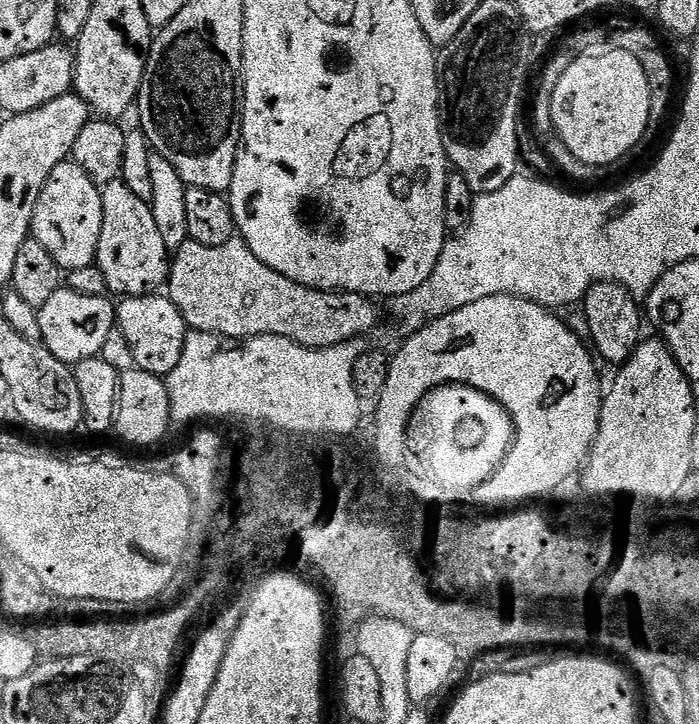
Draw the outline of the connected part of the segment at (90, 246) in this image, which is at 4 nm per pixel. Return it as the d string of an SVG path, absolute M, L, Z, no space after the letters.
M77 175L76 184L52 178L41 190L33 210L31 239L38 241L52 256L57 268L92 268L99 245L103 220L101 189L87 176Z

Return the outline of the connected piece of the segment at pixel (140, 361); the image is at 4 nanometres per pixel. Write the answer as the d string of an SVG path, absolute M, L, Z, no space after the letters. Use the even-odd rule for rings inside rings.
M149 294L121 299L115 305L114 320L118 325L118 332L124 335L124 340L128 343L128 352L136 363L133 365L139 371L167 378L178 366L186 345L186 339L184 339L186 325L179 310L172 305L167 295Z

